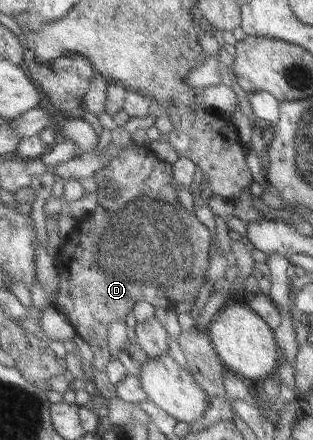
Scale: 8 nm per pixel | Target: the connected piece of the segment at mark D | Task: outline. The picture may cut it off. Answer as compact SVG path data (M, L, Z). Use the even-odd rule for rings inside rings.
M138 142L135 145L127 145L125 149L121 149L121 151L117 153L117 157L113 157L113 159L109 160L105 169L99 169L95 174L97 174L98 181L98 206L86 219L76 220L73 230L69 234L71 237L71 239L67 241L69 245L67 245L67 247L63 249L63 253L61 253L61 257L65 257L69 263L67 263L67 261L61 261L61 271L63 271L63 273L59 275L60 288L55 294L55 306L66 313L67 318L71 321L71 324L74 325L77 334L90 345L91 349L93 348L95 363L99 361L99 365L106 370L109 362L115 359L111 356L109 345L107 345L111 323L118 320L125 321L132 313L132 309L135 307L137 301L148 302L154 308L169 310L169 303L190 303L199 295L201 281L203 281L203 273L205 273L205 269L208 269L207 247L209 247L209 231L199 223L199 219L197 219L195 214L191 214L179 202L179 195L177 194L177 190L175 190L175 184L173 184L173 164L159 159L146 143L141 144ZM107 183L115 183L115 185L119 187L119 191L121 192L119 192L117 198L109 198L109 196L107 196L107 188L105 188L107 187Z

